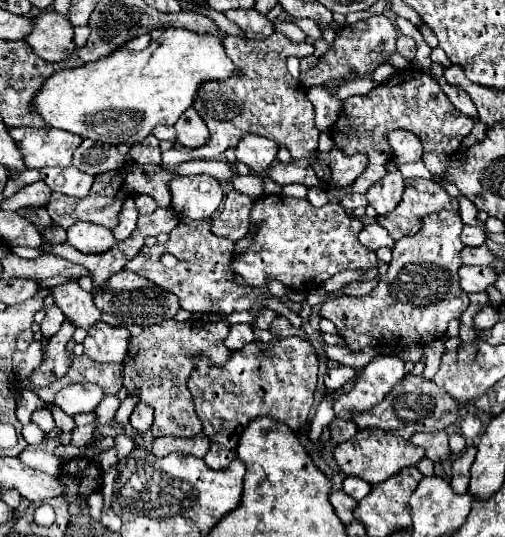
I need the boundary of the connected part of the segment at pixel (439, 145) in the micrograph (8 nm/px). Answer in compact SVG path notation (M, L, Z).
M400 69L396 71L386 83L374 87L368 95L354 95L342 101L340 117L332 129L334 145L340 145L340 151L346 155L352 153L366 153L370 159L368 169L354 181L348 189L330 189L328 199L330 203L340 203L344 195L350 193L366 193L370 185L382 179L382 167L392 159L392 149L388 149L388 133L394 129L412 131L420 137L424 145L424 165L432 175L444 173L448 169L448 161L452 159L454 151L460 147L460 141L470 131L471 118L460 113L448 99L448 95L440 89L438 81L422 73L420 69Z

